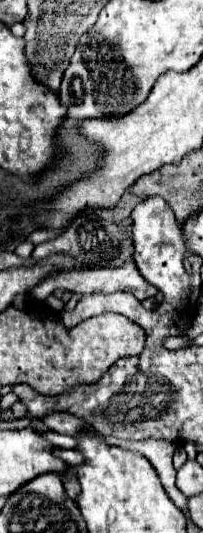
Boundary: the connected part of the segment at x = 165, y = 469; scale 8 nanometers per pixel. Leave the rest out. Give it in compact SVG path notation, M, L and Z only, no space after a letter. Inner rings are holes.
M101 437L105 443L109 445L117 445L121 449L129 449L135 451L139 455L143 455L153 469L157 471L161 485L181 511L187 509L187 498L179 491L176 486L177 471L173 469L173 453L175 453L175 445L167 443L163 439L145 439L145 441L125 441L125 439L117 439L117 437Z

